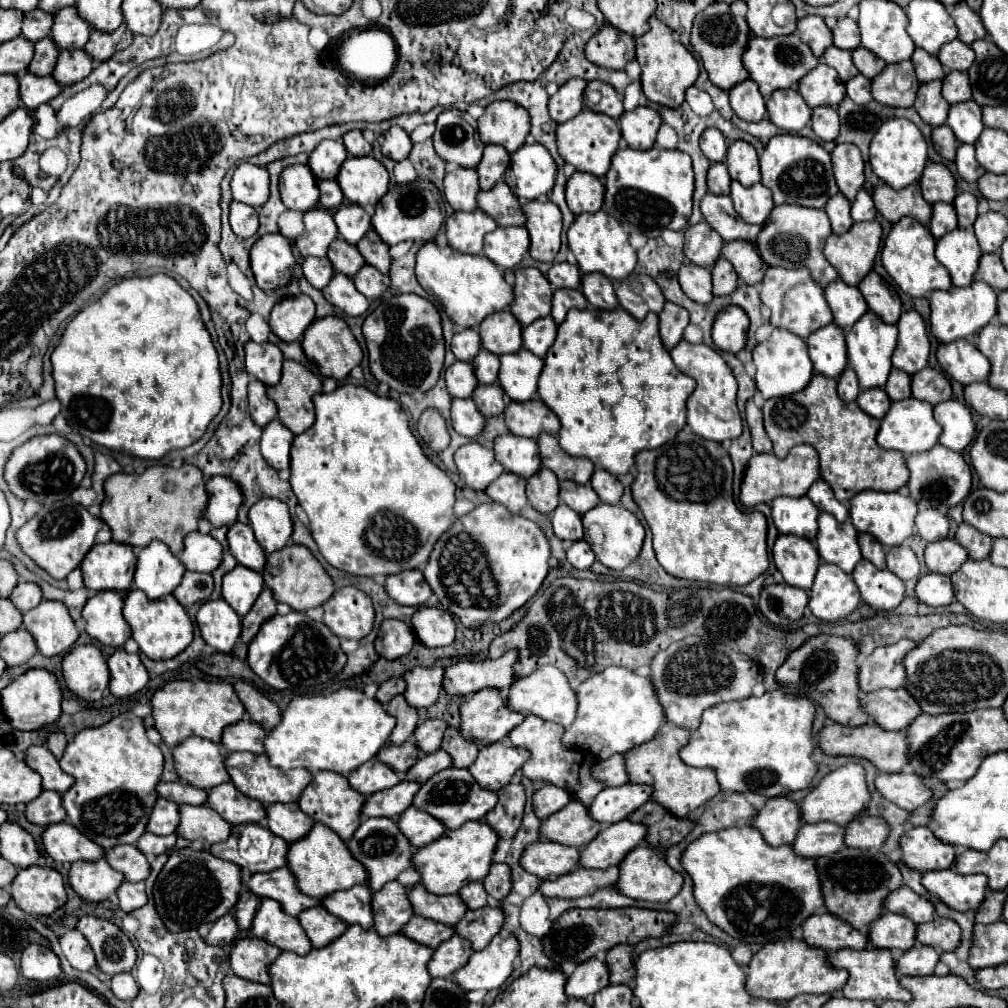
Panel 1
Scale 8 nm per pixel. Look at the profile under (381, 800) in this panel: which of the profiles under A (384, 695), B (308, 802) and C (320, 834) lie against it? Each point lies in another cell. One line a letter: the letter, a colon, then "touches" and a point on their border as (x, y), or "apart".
A: apart
B: touches (362, 808)
C: apart

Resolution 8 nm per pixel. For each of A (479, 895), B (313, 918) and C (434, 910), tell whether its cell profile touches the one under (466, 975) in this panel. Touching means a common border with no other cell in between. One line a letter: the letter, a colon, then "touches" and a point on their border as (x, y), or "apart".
A: apart
B: apart
C: apart

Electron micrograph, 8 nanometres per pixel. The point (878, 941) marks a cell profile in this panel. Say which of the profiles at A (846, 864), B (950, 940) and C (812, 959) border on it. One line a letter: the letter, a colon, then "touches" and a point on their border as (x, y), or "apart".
A: touches (873, 921)
B: touches (915, 934)
C: apart

